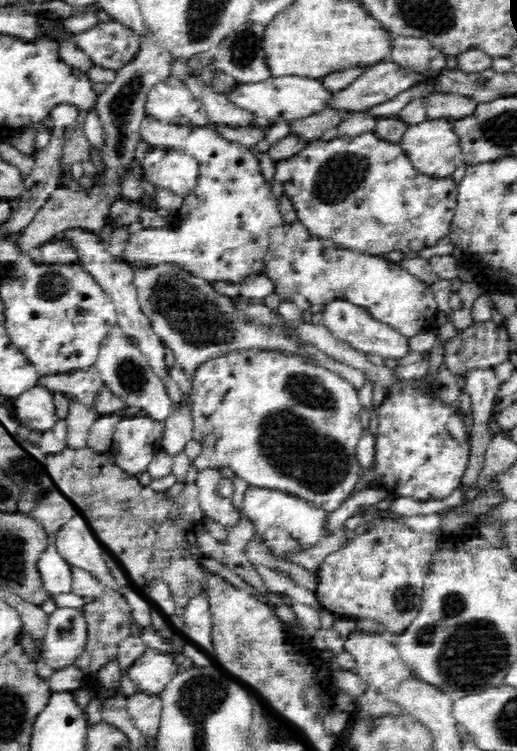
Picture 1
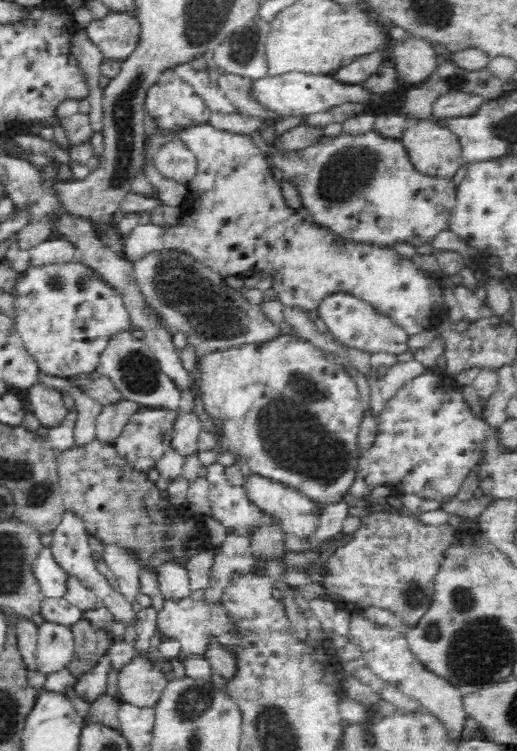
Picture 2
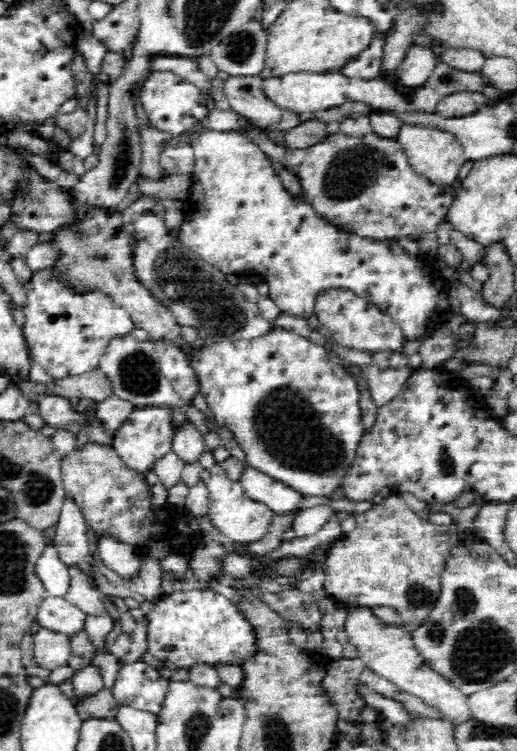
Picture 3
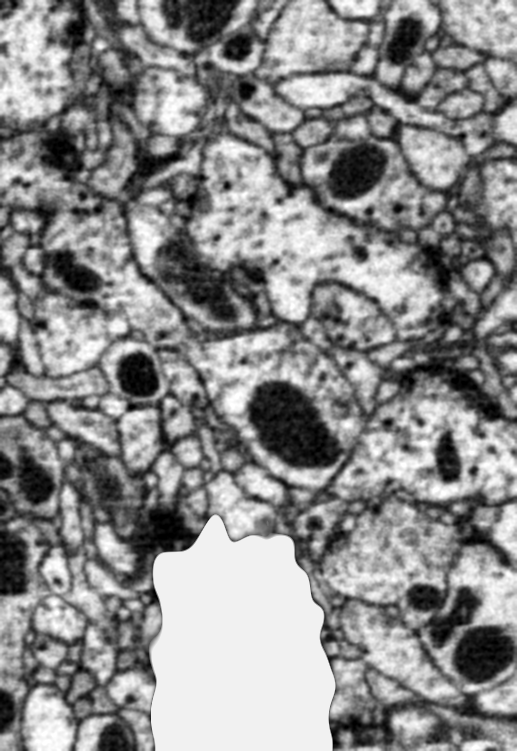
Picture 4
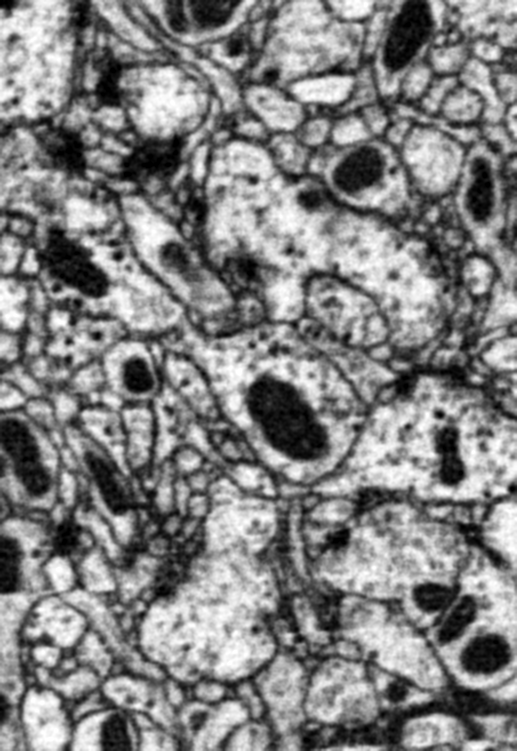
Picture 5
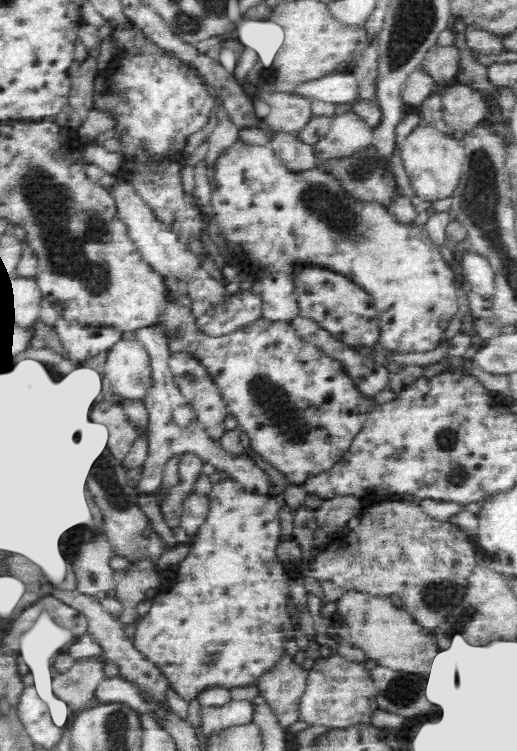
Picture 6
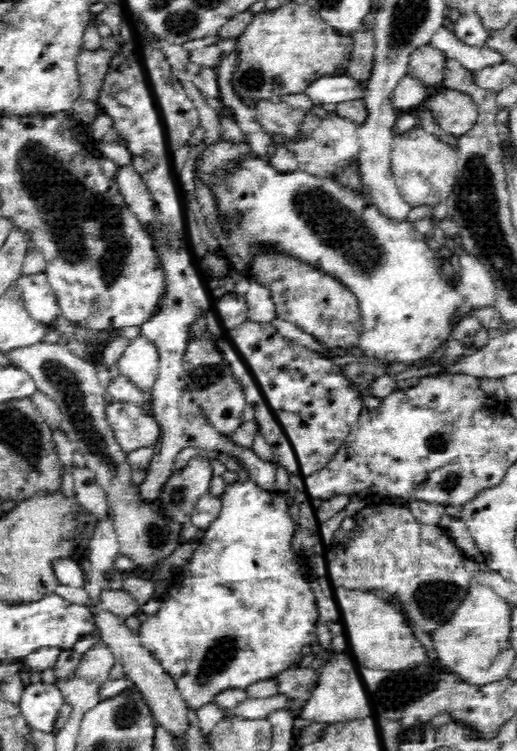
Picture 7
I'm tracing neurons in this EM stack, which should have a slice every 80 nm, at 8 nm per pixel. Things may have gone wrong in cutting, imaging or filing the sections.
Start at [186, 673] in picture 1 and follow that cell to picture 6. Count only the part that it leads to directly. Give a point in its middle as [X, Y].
[213, 721]

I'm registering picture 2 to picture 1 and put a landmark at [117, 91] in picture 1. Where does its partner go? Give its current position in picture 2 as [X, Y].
[121, 87]

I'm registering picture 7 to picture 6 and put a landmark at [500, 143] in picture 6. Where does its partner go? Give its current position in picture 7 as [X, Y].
[494, 145]

